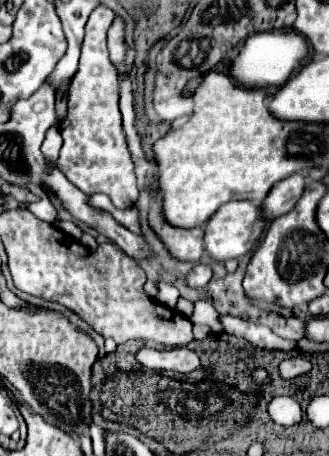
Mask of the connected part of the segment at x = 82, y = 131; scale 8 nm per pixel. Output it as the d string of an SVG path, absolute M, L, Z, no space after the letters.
M81 66L81 68L71 79L67 114L59 124L63 146L59 152L57 166L69 178L69 182L73 182L85 194L103 192L111 198L115 208L125 210L135 205L140 192L133 172L135 166L131 162L121 128L117 68L113 66Z

